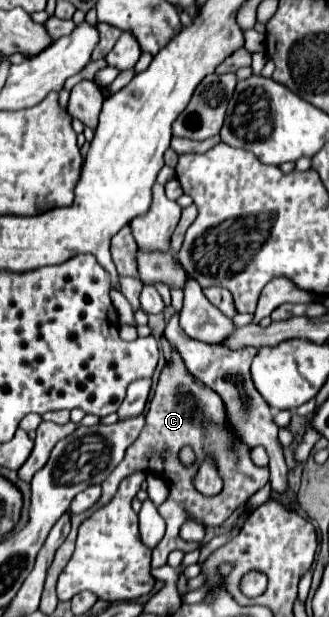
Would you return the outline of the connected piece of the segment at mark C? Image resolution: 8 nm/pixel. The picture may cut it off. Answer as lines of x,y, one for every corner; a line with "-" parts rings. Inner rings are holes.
172,351
172,357
174,357
174,367
164,367
160,375
160,381
154,391
154,399
146,413
144,429
140,431
138,439
128,447
124,461
104,481
102,497
94,505
94,509
106,505
112,493
116,493
120,481
134,471
152,471
166,481
166,485
170,487
170,497
166,503
158,507
158,513
166,521
166,533
162,541
154,547
152,567
166,565
166,557
174,549
180,549
184,553
190,551
188,543
182,541
178,535
178,529
182,527
184,521
196,517
202,519
206,527
222,525
232,515
232,511
244,501
248,501
248,497
252,497
256,491
260,491
270,477
268,467
252,465
250,449
246,445
240,445
240,441
236,441
234,433
228,429
226,413
224,407
220,405
222,401
218,393
212,393
212,389
200,385
200,381
188,377
188,373
184,373
184,363
180,361
180,355
176,351
-
184,445
190,445
198,457
198,461
192,467
184,467
178,461
178,451
-
204,453
212,453
212,457
216,457
216,463
220,465
220,477
224,481
222,493
214,497
204,497
202,493
196,493
192,485
192,477
196,475
198,463
204,459

